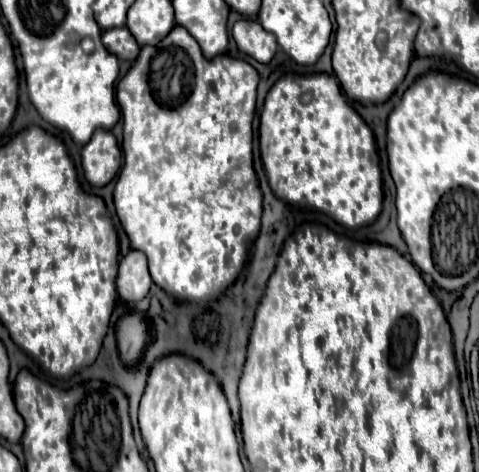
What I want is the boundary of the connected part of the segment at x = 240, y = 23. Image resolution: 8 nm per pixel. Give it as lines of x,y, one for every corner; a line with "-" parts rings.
238,19
232,27
232,37
240,51
252,55
262,63
268,63
276,51
274,35
262,29
262,25
256,19

